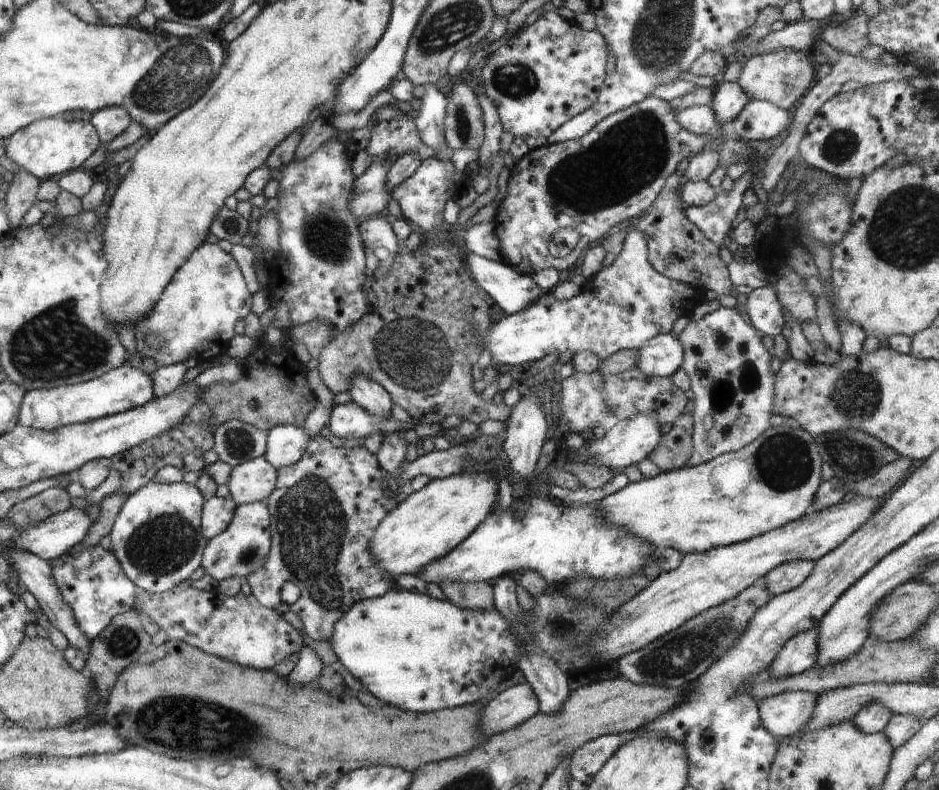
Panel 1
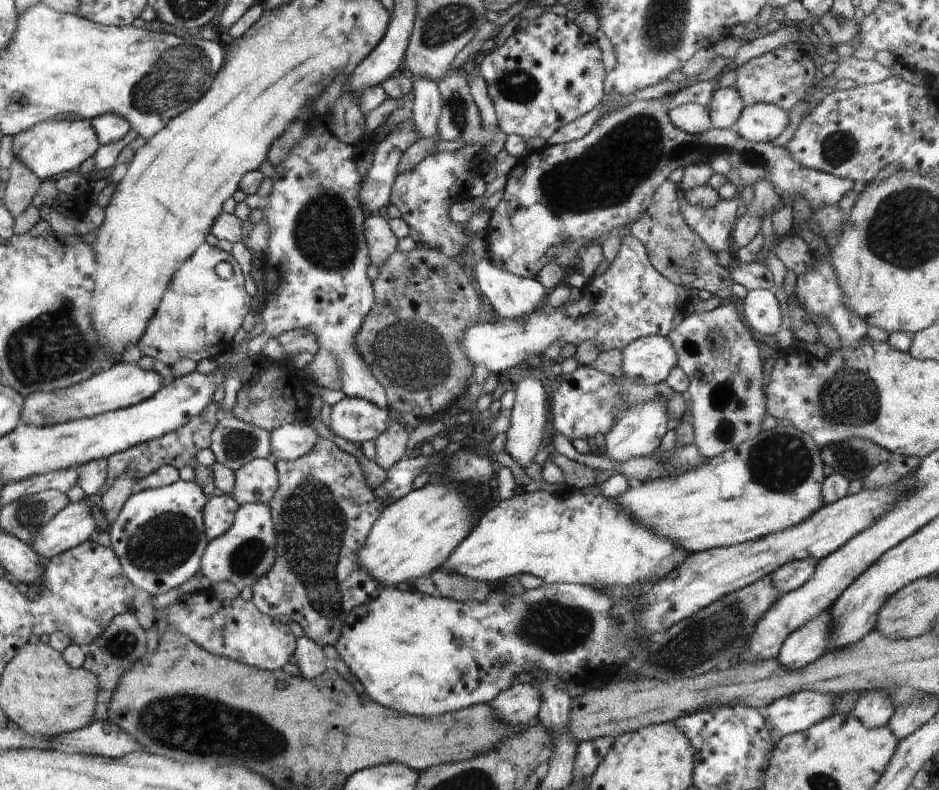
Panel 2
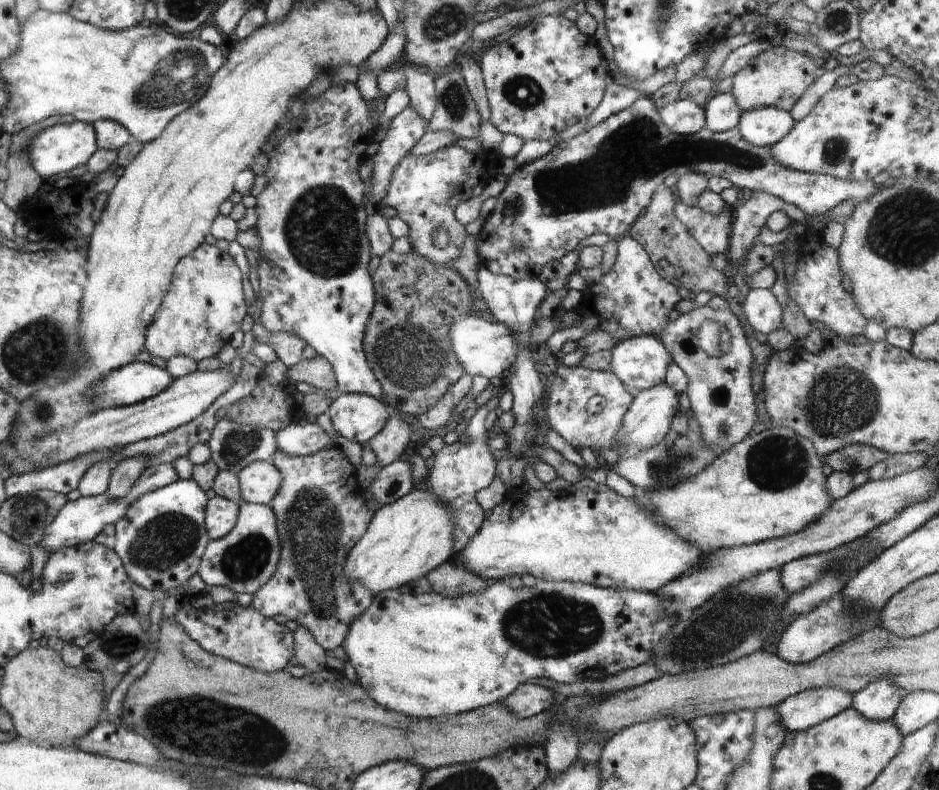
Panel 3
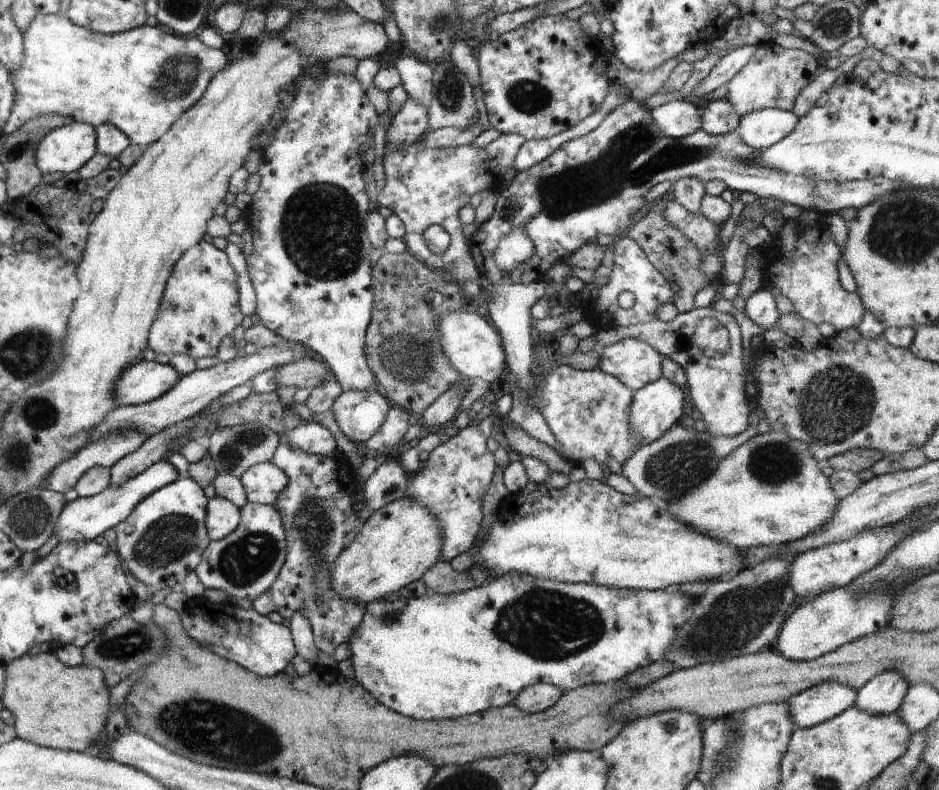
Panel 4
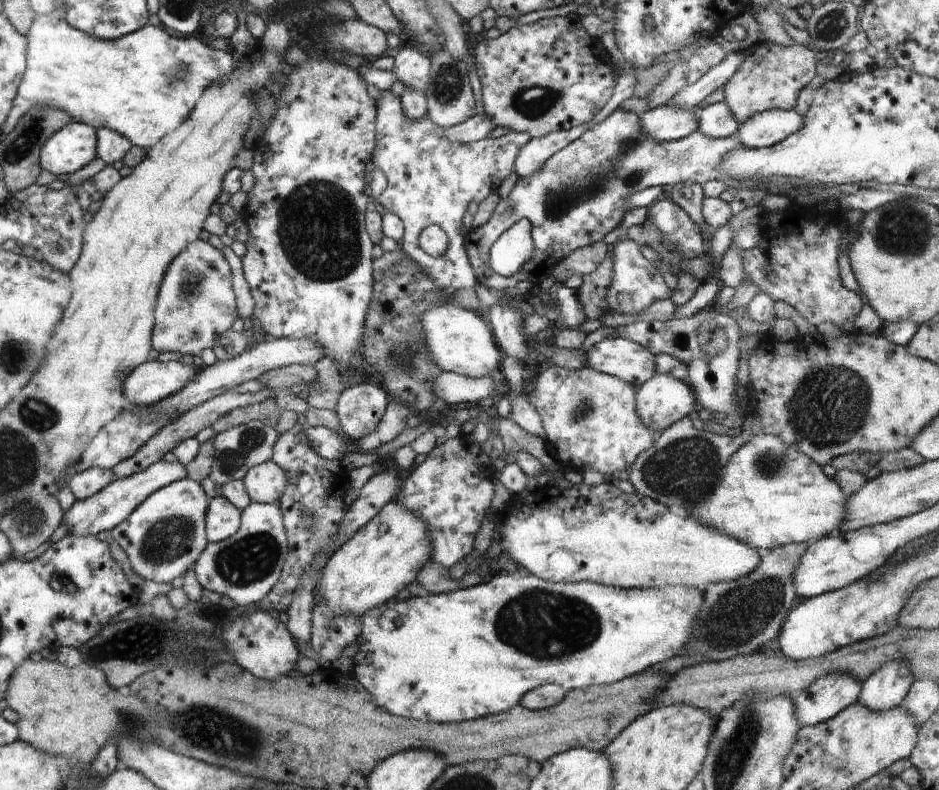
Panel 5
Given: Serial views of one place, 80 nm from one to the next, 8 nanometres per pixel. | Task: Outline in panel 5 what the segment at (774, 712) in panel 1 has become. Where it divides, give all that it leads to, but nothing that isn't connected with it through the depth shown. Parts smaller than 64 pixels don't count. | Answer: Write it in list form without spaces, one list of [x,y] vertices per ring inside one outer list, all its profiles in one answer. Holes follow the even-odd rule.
[[[830,673],[793,697],[799,726],[814,726],[835,717],[859,699],[862,682],[846,673]]]

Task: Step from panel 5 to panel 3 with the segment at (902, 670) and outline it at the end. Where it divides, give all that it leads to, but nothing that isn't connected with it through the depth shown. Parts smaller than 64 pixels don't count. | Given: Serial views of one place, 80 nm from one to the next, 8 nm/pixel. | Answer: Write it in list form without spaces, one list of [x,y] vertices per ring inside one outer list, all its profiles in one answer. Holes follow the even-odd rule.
[[[880,677],[853,694],[851,706],[868,720],[887,721],[893,718],[907,693],[891,678]]]

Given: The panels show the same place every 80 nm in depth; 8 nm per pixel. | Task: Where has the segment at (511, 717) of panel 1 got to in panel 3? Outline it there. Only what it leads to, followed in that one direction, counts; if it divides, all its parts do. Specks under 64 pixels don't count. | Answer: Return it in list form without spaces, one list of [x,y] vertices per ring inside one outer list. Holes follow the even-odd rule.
[[[522,684],[500,704],[511,710],[518,718],[527,719],[548,711],[557,699],[559,697],[550,689],[538,684]]]

